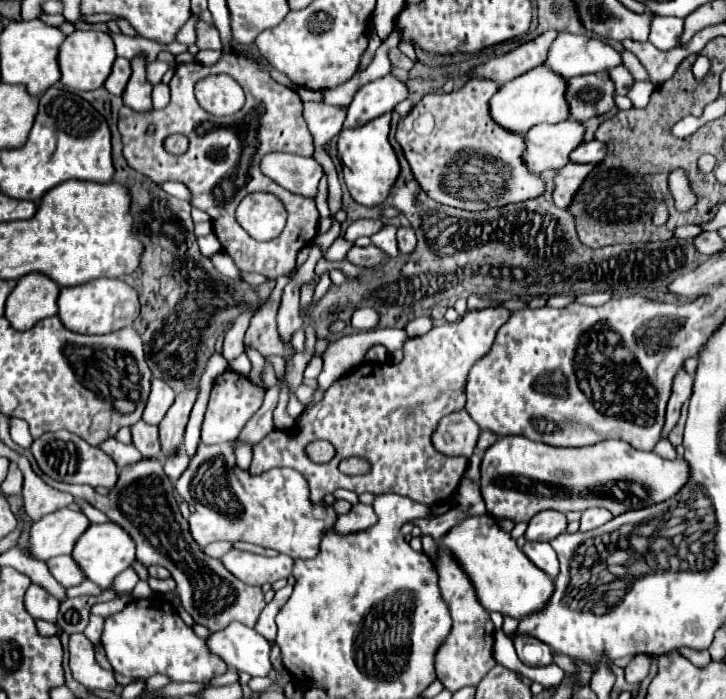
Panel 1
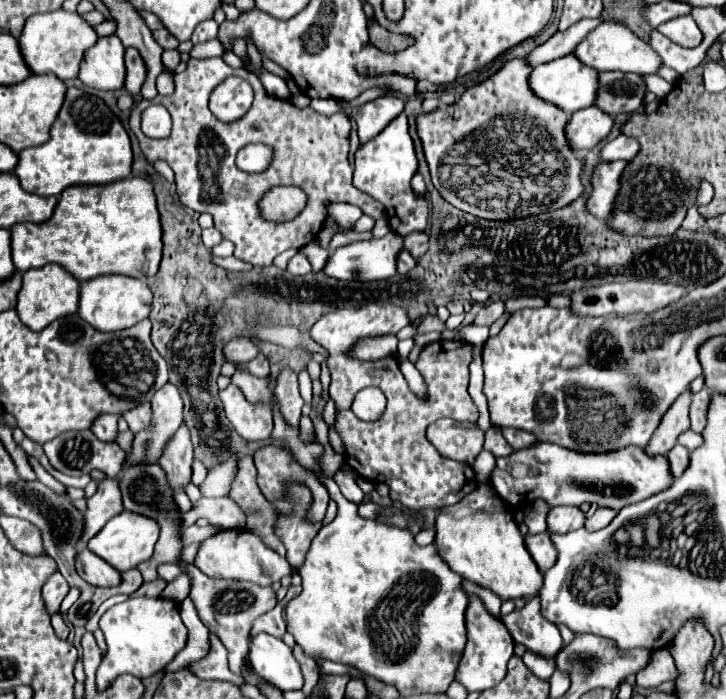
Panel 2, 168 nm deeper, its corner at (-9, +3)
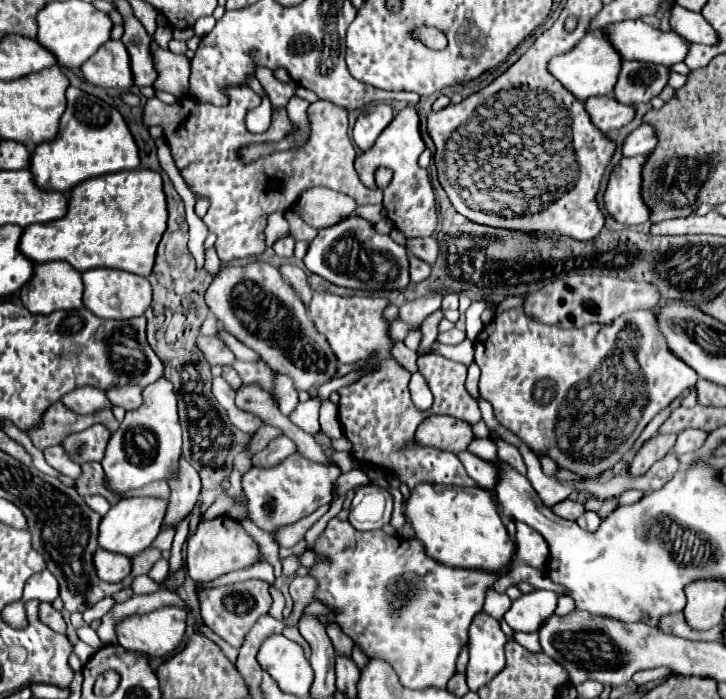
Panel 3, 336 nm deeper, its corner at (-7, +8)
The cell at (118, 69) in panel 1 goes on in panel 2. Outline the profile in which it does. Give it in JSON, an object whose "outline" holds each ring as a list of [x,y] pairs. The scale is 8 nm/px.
{"outline":[[[127,48],[125,66],[127,66],[125,88],[127,88],[127,92],[131,92],[135,96],[135,94],[139,94],[139,90],[141,90],[141,86],[145,82],[145,76],[147,76],[145,62],[143,62],[143,58],[141,58],[137,48]]]}

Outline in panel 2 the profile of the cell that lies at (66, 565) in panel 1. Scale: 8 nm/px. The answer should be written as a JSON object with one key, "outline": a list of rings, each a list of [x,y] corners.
{"outline":[[[87,548],[77,554],[75,564],[79,576],[93,586],[119,586],[121,582],[121,572]]]}

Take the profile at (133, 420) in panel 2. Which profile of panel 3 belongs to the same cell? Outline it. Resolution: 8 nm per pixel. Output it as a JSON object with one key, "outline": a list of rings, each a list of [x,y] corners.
{"outline":[[[125,385],[125,387],[117,387],[117,389],[109,389],[107,397],[113,405],[123,407],[125,411],[133,411],[139,409],[143,397],[141,397],[141,387],[137,385]]]}

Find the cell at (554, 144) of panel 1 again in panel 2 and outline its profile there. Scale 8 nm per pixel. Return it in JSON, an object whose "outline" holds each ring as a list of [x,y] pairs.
{"outline":[[[589,106],[577,110],[571,116],[571,122],[567,126],[567,138],[573,148],[593,148],[597,142],[609,136],[613,124],[615,122],[609,114],[605,114],[597,106]]]}

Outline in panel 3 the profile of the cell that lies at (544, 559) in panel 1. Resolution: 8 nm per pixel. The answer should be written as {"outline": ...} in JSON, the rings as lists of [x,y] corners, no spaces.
{"outline":[[[517,523],[515,541],[517,541],[515,559],[543,571],[549,557],[549,547],[545,545],[545,539],[535,529],[529,529],[529,525]]]}

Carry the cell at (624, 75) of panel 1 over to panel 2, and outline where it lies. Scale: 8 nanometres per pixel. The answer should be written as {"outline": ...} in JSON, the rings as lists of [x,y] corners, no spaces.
{"outline":[[[647,76],[647,88],[651,92],[655,92],[659,98],[663,98],[663,96],[667,96],[671,92],[673,84],[669,84],[667,80],[663,80],[661,76]]]}

